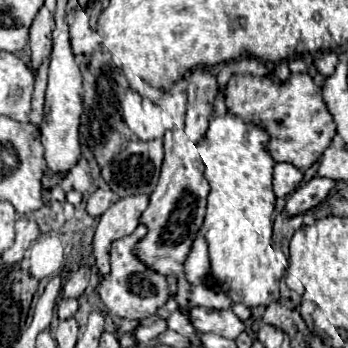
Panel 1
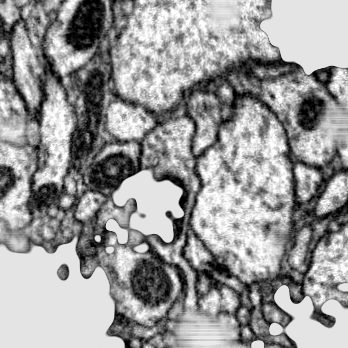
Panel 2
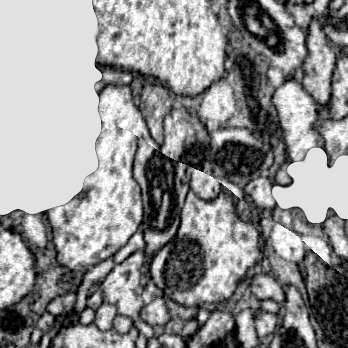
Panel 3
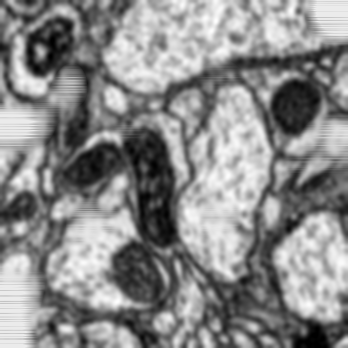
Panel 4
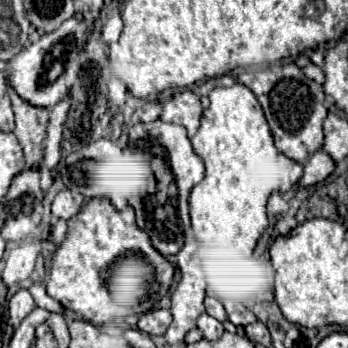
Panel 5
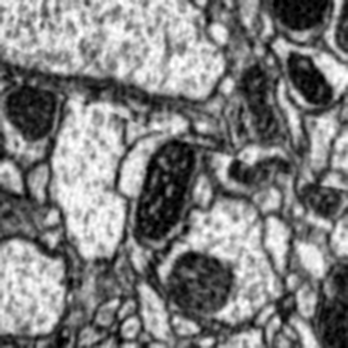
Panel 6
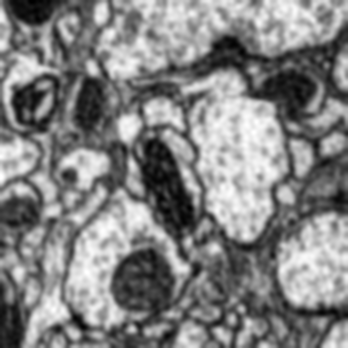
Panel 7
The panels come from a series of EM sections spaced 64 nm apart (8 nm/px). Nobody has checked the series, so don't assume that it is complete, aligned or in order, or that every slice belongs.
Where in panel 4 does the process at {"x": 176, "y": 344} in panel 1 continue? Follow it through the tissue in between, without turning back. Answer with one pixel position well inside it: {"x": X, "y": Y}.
{"x": 164, "y": 324}

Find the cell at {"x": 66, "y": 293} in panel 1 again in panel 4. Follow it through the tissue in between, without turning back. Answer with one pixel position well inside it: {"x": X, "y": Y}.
{"x": 42, "y": 315}

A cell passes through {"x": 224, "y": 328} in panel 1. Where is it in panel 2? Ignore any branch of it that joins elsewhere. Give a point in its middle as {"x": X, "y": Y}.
{"x": 212, "y": 300}

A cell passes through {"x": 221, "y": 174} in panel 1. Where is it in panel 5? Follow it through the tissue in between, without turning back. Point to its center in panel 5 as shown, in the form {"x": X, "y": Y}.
{"x": 230, "y": 211}

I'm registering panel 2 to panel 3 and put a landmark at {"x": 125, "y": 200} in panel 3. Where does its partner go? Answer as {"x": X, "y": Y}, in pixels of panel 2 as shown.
{"x": 211, "y": 206}

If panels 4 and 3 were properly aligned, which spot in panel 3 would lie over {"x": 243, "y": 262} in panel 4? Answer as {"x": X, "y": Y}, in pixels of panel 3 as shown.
{"x": 64, "y": 249}

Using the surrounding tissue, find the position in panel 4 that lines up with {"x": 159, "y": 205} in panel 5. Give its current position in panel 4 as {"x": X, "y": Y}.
{"x": 154, "y": 201}

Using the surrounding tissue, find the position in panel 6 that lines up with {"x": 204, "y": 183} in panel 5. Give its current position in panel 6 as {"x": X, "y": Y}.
{"x": 116, "y": 192}

